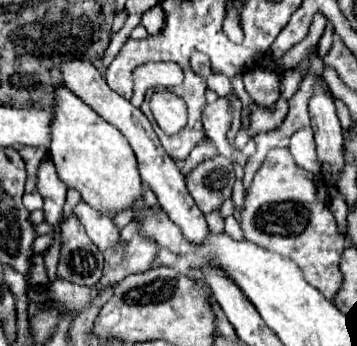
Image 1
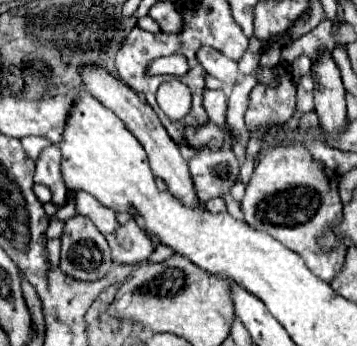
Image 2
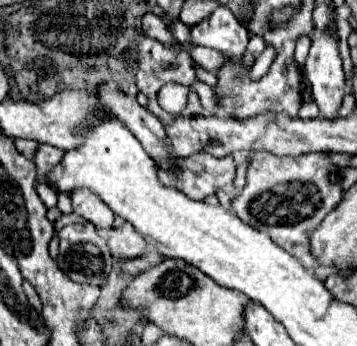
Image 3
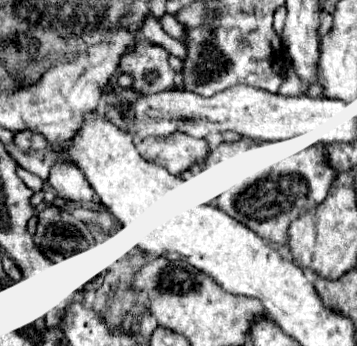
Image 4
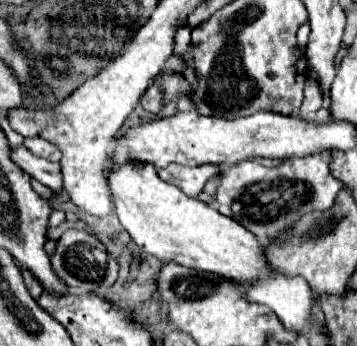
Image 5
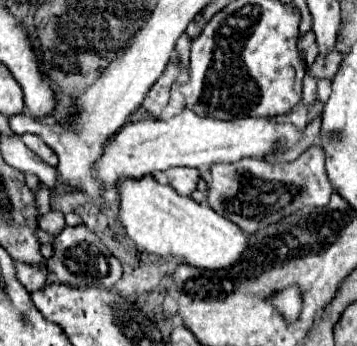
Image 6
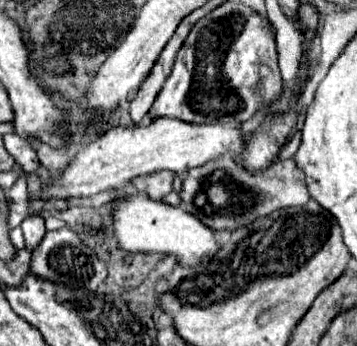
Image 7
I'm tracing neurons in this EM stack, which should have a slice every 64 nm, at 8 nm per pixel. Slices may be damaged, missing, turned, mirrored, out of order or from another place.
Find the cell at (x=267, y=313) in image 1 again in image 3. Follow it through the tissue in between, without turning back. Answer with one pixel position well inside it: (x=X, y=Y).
(x=112, y=163)

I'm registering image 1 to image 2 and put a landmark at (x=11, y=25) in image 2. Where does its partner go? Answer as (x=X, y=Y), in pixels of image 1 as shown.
(x=3, y=35)

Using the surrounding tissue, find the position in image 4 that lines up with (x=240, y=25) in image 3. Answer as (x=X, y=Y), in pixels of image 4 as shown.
(x=218, y=4)

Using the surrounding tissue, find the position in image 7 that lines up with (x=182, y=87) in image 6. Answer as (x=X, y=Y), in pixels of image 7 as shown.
(x=166, y=91)

